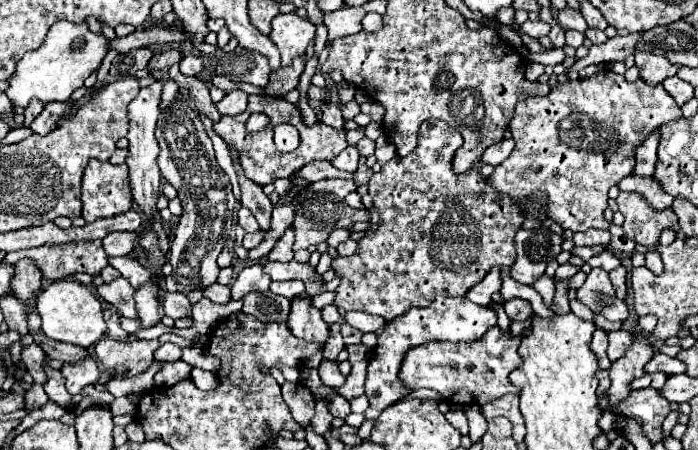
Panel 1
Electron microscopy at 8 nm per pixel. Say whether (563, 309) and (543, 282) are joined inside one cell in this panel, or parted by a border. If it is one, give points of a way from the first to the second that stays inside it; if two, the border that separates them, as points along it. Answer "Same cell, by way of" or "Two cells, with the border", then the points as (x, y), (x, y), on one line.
Two cells, with the border (552, 308), (552, 306), (554, 306), (556, 282)

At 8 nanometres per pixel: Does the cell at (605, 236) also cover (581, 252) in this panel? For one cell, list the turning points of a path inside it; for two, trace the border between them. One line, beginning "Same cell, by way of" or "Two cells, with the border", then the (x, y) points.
Two cells, with the border (576, 246), (592, 247), (597, 245), (604, 245), (606, 248)

